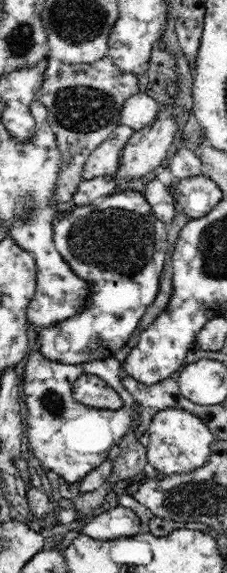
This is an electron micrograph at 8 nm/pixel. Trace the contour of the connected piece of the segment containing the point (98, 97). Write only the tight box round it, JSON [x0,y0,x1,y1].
[35,56,139,205]

